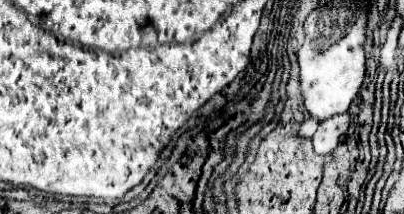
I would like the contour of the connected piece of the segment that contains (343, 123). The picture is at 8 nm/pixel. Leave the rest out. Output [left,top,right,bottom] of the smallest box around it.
[313,112,351,154]

